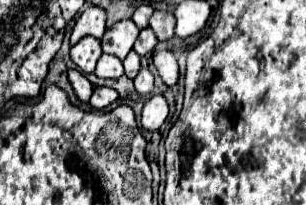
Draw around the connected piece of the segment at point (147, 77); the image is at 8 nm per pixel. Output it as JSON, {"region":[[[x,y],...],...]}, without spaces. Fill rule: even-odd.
{"region":[[[141,69],[139,71],[139,75],[133,79],[133,83],[135,83],[135,91],[141,95],[141,97],[145,97],[145,95],[149,95],[151,91],[153,91],[153,73],[149,71],[149,69]]]}

